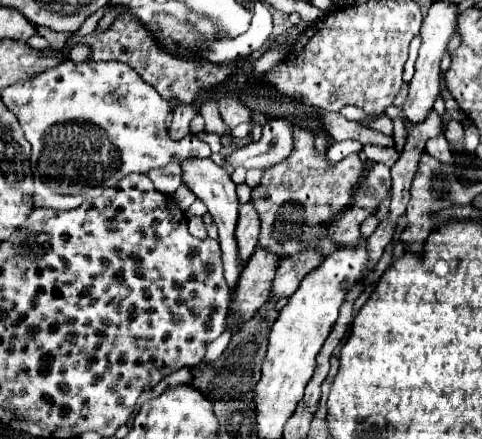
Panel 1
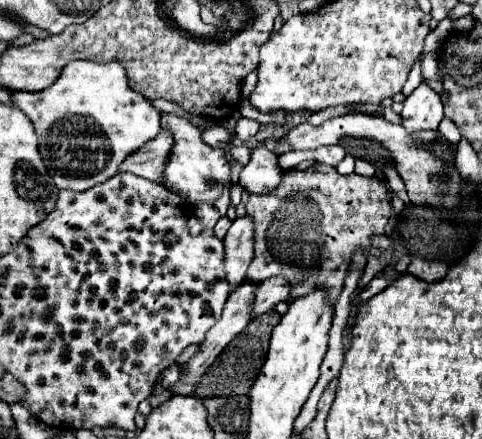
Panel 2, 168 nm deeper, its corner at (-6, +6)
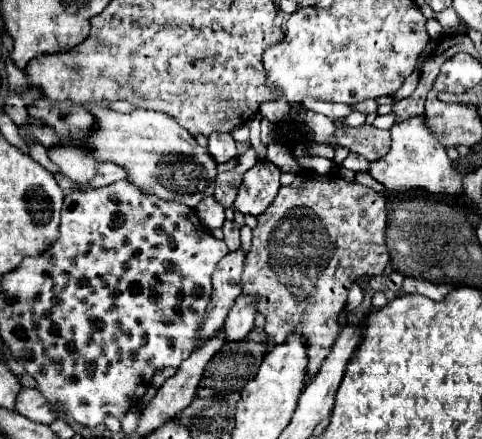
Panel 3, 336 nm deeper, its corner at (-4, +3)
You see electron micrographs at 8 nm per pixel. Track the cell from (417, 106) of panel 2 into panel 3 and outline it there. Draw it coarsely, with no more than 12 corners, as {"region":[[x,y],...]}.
{"region":[[426,115],[392,125],[392,149],[370,163],[390,191],[460,195]]}

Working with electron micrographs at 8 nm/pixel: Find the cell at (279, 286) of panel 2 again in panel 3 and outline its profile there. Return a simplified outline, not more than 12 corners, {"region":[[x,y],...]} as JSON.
{"region":[[240,295],[224,323],[228,341],[254,329],[252,295]]}

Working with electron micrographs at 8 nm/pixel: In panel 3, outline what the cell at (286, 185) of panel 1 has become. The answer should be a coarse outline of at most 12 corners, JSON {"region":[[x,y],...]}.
{"region":[[334,173],[280,187],[242,273],[270,347],[308,381],[350,285],[382,275],[384,193]]}

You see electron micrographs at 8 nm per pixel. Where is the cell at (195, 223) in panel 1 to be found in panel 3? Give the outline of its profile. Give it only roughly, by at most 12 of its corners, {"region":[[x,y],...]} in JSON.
{"region":[[206,197],[198,203],[196,215],[210,229],[224,223],[224,207]]}

